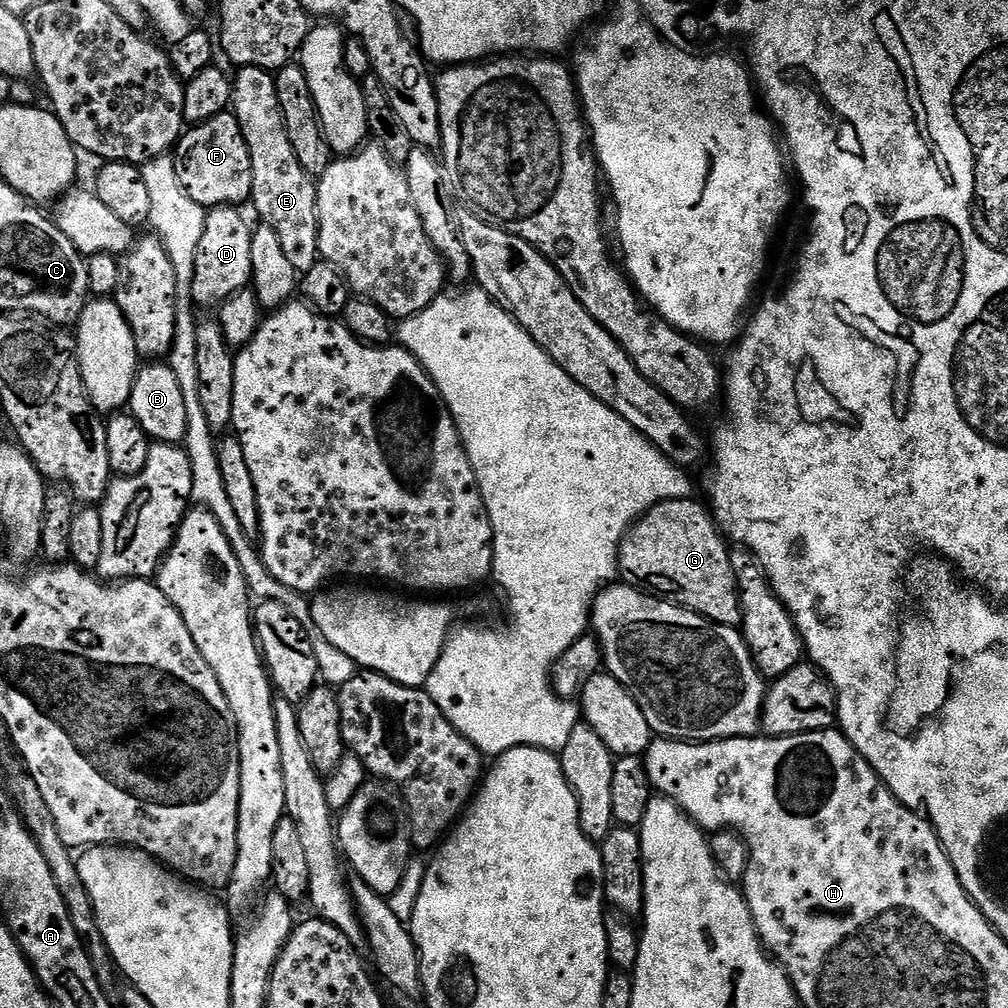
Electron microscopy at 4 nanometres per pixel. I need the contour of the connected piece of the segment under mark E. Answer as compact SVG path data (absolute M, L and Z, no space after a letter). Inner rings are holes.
M240 68L235 73L232 81L232 103L230 110L238 118L238 126L242 126L242 134L246 138L246 146L250 150L250 162L252 163L252 198L250 201L251 207L256 207L256 212L261 217L263 223L272 227L274 234L278 234L278 239L282 241L282 251L285 252L287 260L293 264L294 270L298 274L306 273L310 270L310 266L314 266L317 260L320 259L320 251L318 250L318 206L316 205L316 186L317 181L306 170L302 170L302 162L298 162L298 154L294 154L294 146L290 146L290 138L286 134L286 126L282 118L282 106L278 102L278 90L276 89L275 75L267 68Z

